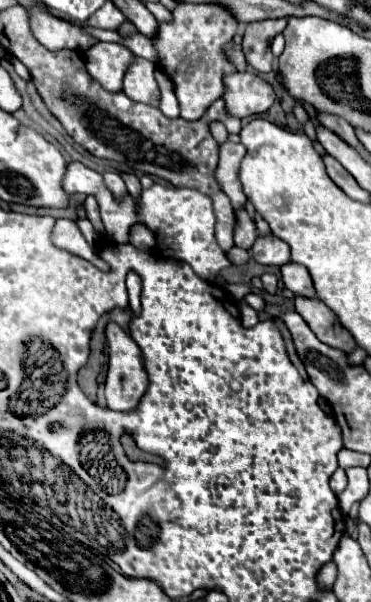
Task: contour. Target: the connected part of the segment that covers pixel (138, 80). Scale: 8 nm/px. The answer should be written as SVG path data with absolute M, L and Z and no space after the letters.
M137 57L125 73L123 91L133 101L139 101L151 107L159 107L161 91L155 81L155 65L147 59Z

